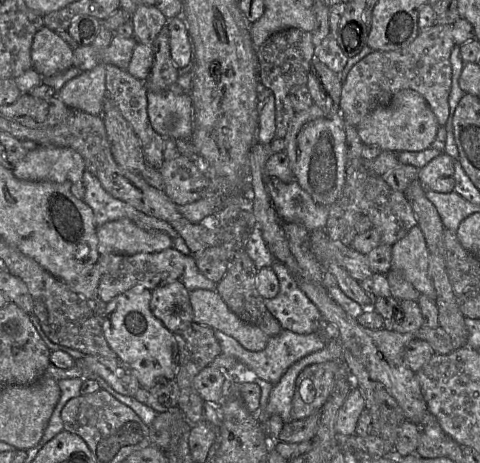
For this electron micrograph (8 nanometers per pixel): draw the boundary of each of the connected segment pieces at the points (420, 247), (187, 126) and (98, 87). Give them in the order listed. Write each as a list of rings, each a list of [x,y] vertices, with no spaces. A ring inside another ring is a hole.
[[[419,226],[412,227],[391,250],[391,269],[400,271],[420,294],[434,300],[436,292],[428,274],[429,252]]]
[[[178,85],[164,92],[147,91],[147,114],[152,128],[164,138],[191,139],[193,132],[193,104],[190,93],[184,92]]]
[[[106,64],[83,71],[69,80],[55,96],[71,109],[102,116],[106,100],[105,72]]]

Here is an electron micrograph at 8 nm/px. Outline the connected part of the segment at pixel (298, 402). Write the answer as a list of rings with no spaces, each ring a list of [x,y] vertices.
[[[326,361],[304,368],[296,379],[291,419],[301,420],[320,412],[334,386],[339,361]]]

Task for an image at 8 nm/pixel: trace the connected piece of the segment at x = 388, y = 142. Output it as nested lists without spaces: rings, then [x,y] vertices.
[[[403,89],[398,91],[388,104],[371,111],[355,128],[364,144],[377,145],[382,150],[398,153],[430,148],[439,127],[435,114],[423,96],[412,89]]]

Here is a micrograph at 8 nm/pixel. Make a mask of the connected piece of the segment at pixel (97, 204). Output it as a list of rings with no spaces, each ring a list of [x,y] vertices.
[[[85,170],[83,173],[83,183],[85,187],[83,200],[91,207],[94,213],[94,223],[96,227],[110,221],[129,219],[142,229],[165,232],[172,239],[180,237],[169,223],[148,216],[130,204],[114,198],[88,170]]]

